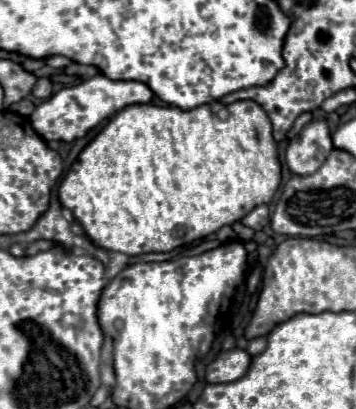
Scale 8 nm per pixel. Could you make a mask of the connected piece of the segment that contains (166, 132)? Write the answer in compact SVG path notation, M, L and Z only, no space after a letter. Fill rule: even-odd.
M211 102L189 112L175 106L131 104L117 112L97 138L83 148L59 186L59 202L73 212L97 246L139 256L145 252L171 252L239 222L255 206L269 204L279 182L277 142L269 116L257 102ZM179 226L183 230L175 232Z

